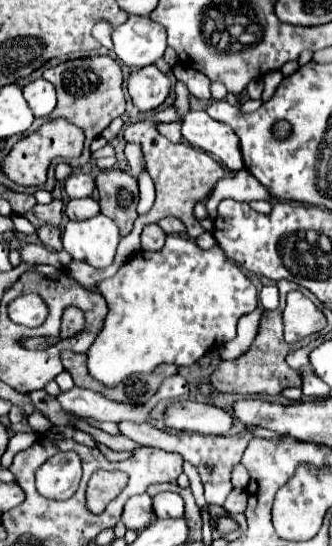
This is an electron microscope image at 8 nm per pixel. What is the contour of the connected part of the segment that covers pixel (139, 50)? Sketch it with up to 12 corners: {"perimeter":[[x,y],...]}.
{"perimeter":[[128,17],[112,33],[130,69],[162,59],[166,31],[150,17]]}

